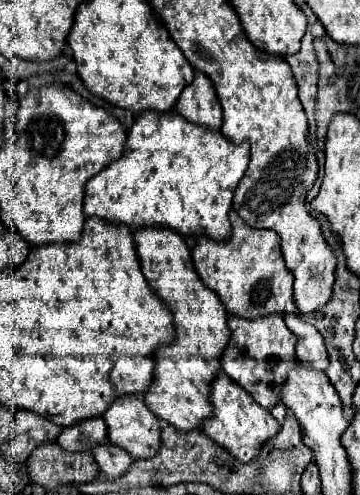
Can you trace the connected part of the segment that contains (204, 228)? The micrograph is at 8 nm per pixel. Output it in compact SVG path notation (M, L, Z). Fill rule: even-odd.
M142 112L134 126L130 128L128 132L128 140L126 140L126 150L122 154L120 160L112 162L110 166L106 166L102 172L98 172L88 184L86 184L86 198L84 198L84 214L86 216L96 216L96 218L102 218L102 220L108 220L112 224L124 224L128 226L130 230L138 230L142 226L156 226L156 228L168 228L168 230L174 230L178 232L180 236L202 236L206 234L208 238L212 240L228 240L230 234L232 234L232 228L230 228L230 220L228 220L228 212L232 208L232 194L234 194L234 188L236 184L240 182L240 178L244 176L246 168L248 168L248 162L250 162L250 144L248 142L242 142L242 144L232 144L228 138L224 138L220 132L212 132L210 128L204 128L204 126L198 126L198 124L192 124L188 120L184 120L178 112L166 112L166 114L158 114L158 112Z

